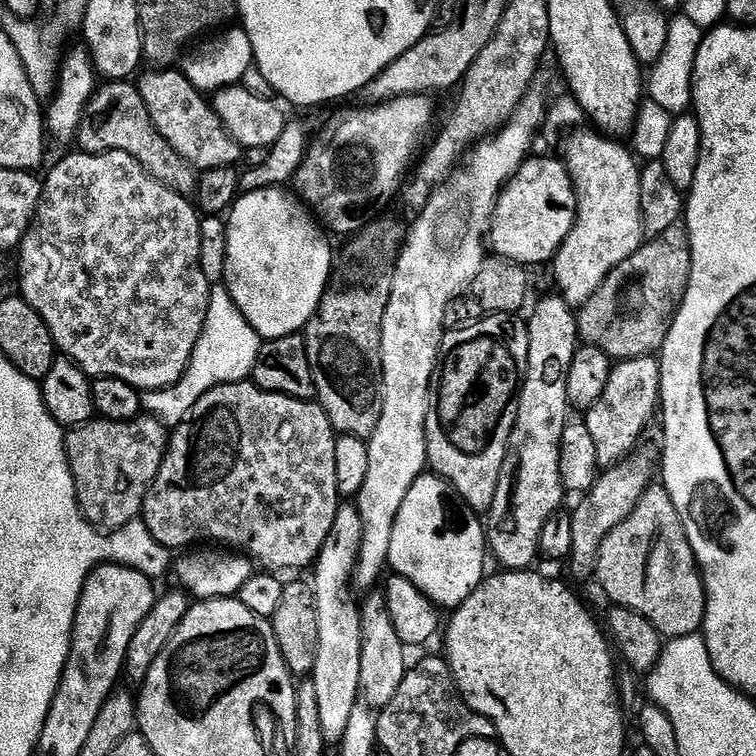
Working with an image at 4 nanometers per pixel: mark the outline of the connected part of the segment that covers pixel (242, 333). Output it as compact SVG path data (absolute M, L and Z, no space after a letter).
M216 286L212 289L212 297L208 303L204 329L195 343L192 361L186 364L184 376L178 383L171 388L161 388L159 392L143 393L143 411L155 414L165 426L184 423L194 405L219 384L238 384L247 381L256 365L262 338L250 326L250 322L246 322L227 287Z

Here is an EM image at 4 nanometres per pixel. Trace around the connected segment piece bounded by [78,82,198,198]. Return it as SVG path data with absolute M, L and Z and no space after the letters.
M108 82L92 97L84 120L80 123L78 144L85 152L121 152L138 161L158 182L180 196L197 195L198 172L192 167L154 126L146 102L142 102L139 87L132 82Z

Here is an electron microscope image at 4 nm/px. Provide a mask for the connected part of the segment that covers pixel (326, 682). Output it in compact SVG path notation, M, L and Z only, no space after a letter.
M341 503L338 514L334 518L334 526L326 538L324 548L320 551L320 559L314 565L316 580L316 605L318 606L318 662L314 666L311 679L314 690L318 690L317 719L322 726L325 745L339 745L346 734L346 726L350 726L350 714L354 714L354 706L361 699L360 671L362 670L362 626L360 625L361 605L352 601L354 577L360 559L360 544L364 538L364 519L355 503Z

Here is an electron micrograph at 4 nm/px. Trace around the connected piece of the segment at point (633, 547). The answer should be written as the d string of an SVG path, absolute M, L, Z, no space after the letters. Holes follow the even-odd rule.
M656 482L643 489L637 500L630 518L614 530L602 542L600 553L596 559L594 580L600 583L600 588L612 599L617 608L629 608L642 614L665 638L677 640L683 636L695 636L704 627L704 579L700 577L700 567L696 564L696 555L686 538L686 530L682 526L682 518L664 489L663 483ZM668 580L674 580L674 596L668 596Z

